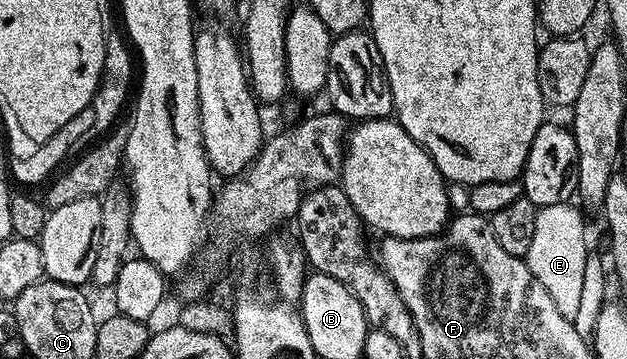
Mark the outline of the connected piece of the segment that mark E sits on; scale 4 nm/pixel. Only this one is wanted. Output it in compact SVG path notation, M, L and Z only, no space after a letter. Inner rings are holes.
M573 205L559 207L542 207L535 217L535 234L531 237L531 249L523 256L535 281L551 293L551 301L555 301L559 313L572 319L578 312L579 300L582 297L584 259L587 245L577 234L581 231L581 215Z

